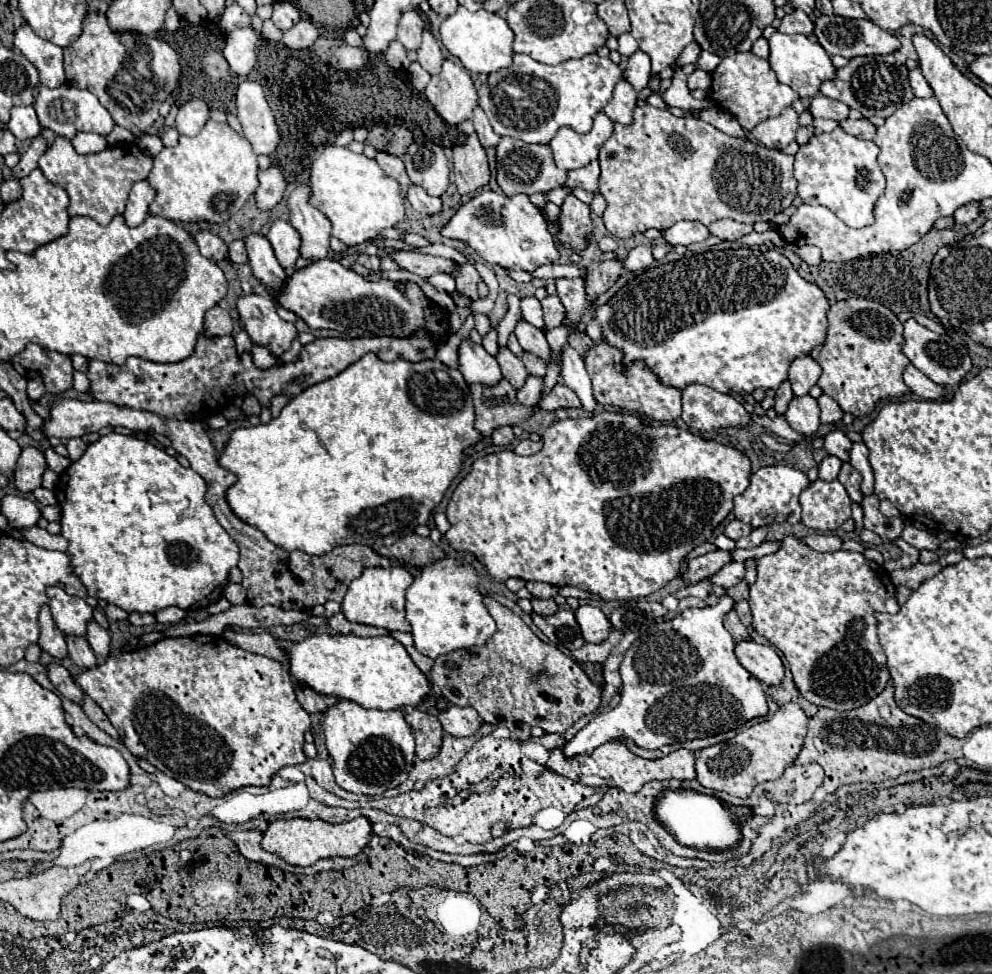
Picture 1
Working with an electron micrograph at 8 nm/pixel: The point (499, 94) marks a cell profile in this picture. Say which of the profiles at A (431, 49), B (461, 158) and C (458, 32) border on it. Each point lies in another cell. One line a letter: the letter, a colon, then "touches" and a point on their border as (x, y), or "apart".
A: apart
B: apart
C: touches (502, 68)

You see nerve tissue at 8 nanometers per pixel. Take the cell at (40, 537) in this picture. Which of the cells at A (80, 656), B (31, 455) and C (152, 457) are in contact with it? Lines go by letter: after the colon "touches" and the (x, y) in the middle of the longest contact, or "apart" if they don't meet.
A: apart
B: apart
C: touches (66, 540)

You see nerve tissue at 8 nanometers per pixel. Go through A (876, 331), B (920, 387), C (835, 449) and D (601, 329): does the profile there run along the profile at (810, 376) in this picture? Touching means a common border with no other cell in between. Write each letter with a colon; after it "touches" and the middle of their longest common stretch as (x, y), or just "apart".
A: touches (820, 370)
B: apart
C: apart
D: touches (792, 362)

